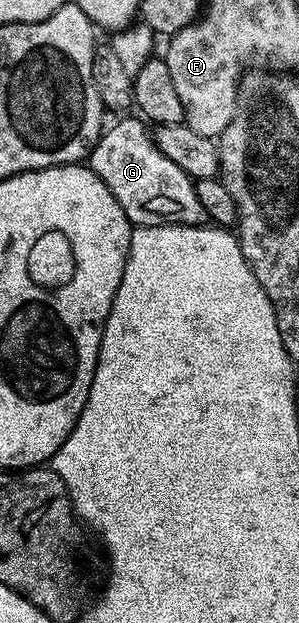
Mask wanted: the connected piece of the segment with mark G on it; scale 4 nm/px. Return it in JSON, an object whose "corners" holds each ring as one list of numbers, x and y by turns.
{"corners":[[122,116,102,132,101,138,89,150,89,168,103,179,107,191,115,195,119,207,123,207,134,226,206,224,207,214,203,203,199,203,194,178,159,151,150,133,150,126,140,116]]}

